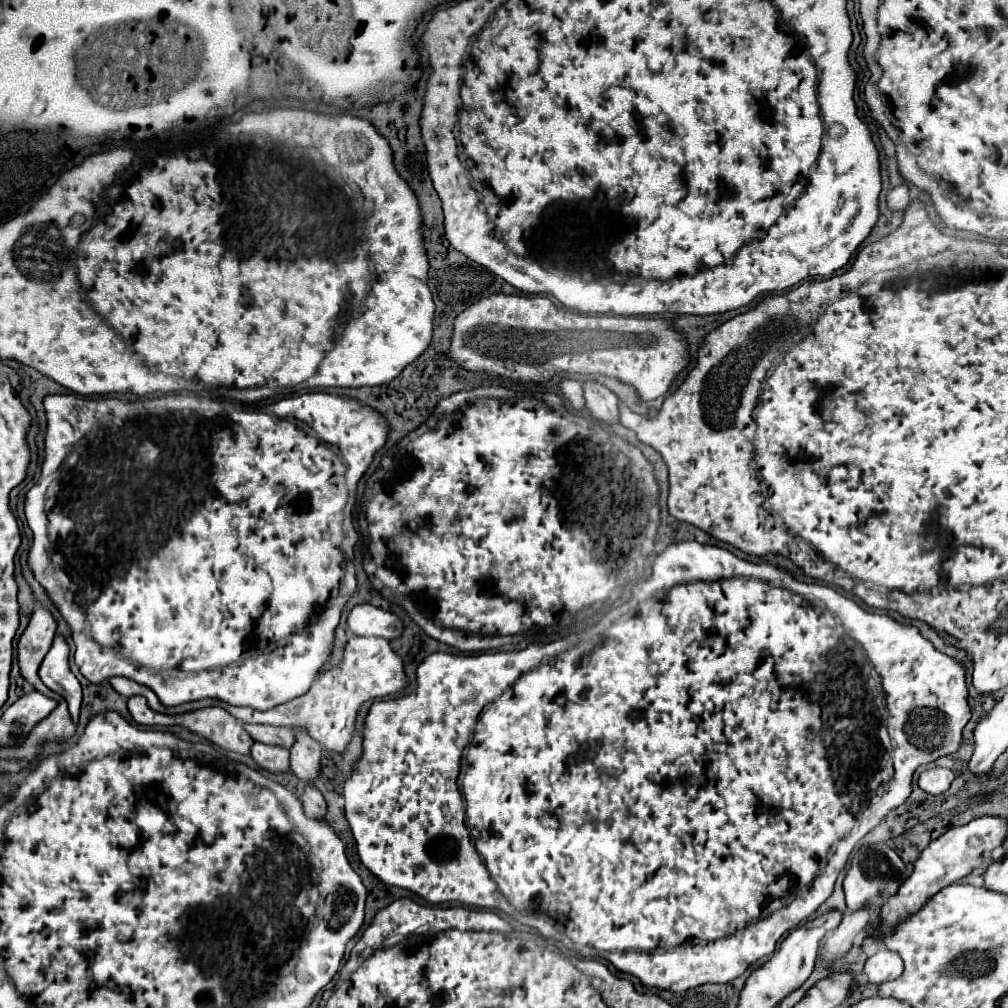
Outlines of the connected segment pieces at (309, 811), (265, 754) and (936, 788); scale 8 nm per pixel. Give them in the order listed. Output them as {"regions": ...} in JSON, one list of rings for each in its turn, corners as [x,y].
{"regions":[[[[307,786],[305,788],[305,794],[303,794],[303,808],[305,808],[305,814],[309,818],[317,818],[317,820],[323,820],[325,818],[325,812],[327,812],[327,802],[325,798],[321,796],[321,792],[313,786]]],[[[255,742],[251,748],[251,758],[267,772],[279,774],[289,770],[289,750],[279,746],[267,746],[261,742]]],[[[931,768],[931,770],[921,772],[919,788],[923,788],[927,794],[937,796],[937,794],[943,794],[949,790],[953,778],[955,778],[955,774],[947,768]]]]}

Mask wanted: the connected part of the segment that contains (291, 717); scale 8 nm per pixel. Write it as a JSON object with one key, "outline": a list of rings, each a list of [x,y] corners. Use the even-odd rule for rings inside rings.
{"outline":[[[353,636],[347,646],[345,646],[345,656],[343,662],[335,668],[331,668],[325,674],[319,674],[317,680],[313,682],[313,686],[309,688],[309,692],[305,692],[299,698],[293,698],[273,710],[253,710],[253,708],[245,708],[245,706],[231,706],[227,702],[219,702],[219,700],[201,700],[201,702],[191,702],[177,708],[165,708],[157,696],[153,696],[153,692],[147,686],[141,686],[133,680],[127,678],[111,678],[109,680],[111,686],[123,694],[125,698],[129,696],[145,696],[149,700],[149,706],[155,712],[161,714],[183,714],[183,712],[193,712],[195,708],[205,708],[205,706],[223,706],[229,708],[229,712],[241,720],[243,724],[269,724],[269,726],[287,726],[287,728],[303,728],[313,740],[317,740],[325,750],[333,750],[333,752],[343,752],[353,736],[353,728],[355,728],[355,718],[357,712],[361,708],[361,704],[373,700],[373,698],[385,698],[391,694],[401,692],[407,686],[407,674],[403,668],[403,660],[393,652],[393,648],[389,646],[387,640],[383,638],[357,638]]]}

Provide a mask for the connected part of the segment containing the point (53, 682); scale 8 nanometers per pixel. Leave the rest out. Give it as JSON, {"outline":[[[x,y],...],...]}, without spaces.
{"outline":[[[55,636],[51,650],[47,652],[41,668],[39,668],[39,678],[57,694],[61,694],[67,704],[73,722],[79,720],[79,710],[81,710],[81,684],[75,678],[75,674],[69,668],[69,646],[61,636]]]}

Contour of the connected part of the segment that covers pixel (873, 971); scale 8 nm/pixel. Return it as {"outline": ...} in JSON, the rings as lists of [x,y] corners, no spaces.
{"outline":[[[883,946],[873,956],[869,956],[869,960],[865,964],[867,982],[875,984],[875,986],[881,986],[887,980],[899,978],[901,972],[903,972],[901,958]]]}

